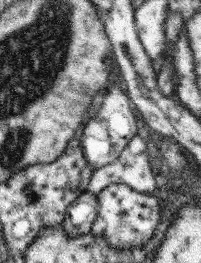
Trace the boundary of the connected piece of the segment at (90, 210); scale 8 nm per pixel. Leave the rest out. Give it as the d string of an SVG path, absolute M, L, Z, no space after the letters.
M81 194L65 210L65 220L61 222L67 238L81 238L91 232L93 220L97 216L97 194Z

